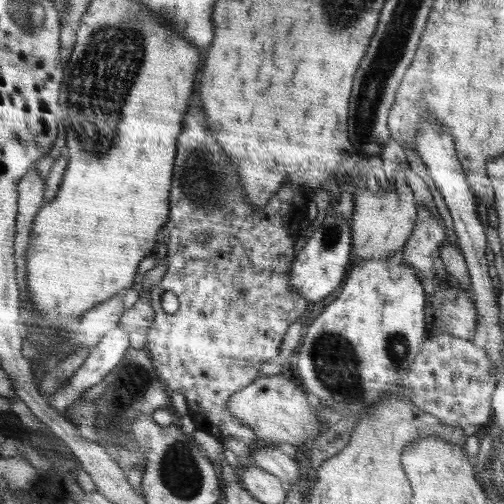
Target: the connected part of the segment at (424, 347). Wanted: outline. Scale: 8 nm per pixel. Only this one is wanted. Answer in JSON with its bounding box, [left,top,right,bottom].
[399,333,496,428]

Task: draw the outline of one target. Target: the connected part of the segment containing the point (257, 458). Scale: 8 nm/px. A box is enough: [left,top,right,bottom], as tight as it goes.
[249,445,302,486]

